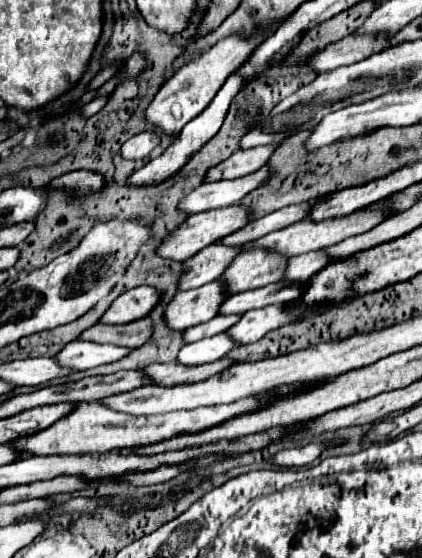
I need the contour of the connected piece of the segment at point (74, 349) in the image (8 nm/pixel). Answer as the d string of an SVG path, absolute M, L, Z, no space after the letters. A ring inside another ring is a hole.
M68 342L54 360L60 362L60 366L68 366L72 370L88 370L100 364L116 362L128 354L128 348L120 348L114 344L92 344L92 342Z

